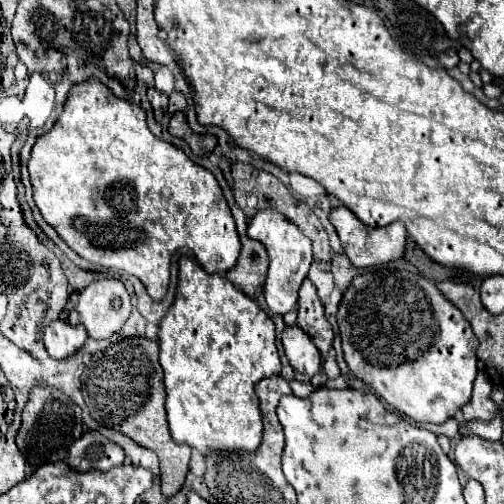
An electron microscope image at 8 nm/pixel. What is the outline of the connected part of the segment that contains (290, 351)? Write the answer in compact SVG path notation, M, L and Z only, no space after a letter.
M298 326L286 328L282 334L282 346L284 346L290 366L296 372L302 372L308 376L314 376L320 372L320 364L322 364L320 352L312 344L312 340L304 334L302 328Z

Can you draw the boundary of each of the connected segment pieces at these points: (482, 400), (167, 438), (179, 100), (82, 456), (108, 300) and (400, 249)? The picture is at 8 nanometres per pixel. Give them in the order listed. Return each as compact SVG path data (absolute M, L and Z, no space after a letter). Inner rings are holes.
M479 370L474 380L471 401L462 407L462 412L466 420L470 418L494 418L498 405L492 401L492 382L485 370Z
M124 338L114 344L110 344L106 350L96 352L90 360L90 366L84 368L84 374L80 376L82 382L82 396L84 402L90 410L90 416L104 428L110 428L114 432L122 432L136 444L154 450L160 456L160 480L162 480L162 494L166 498L174 496L180 492L184 486L184 478L188 474L188 462L190 462L190 448L180 446L172 440L168 422L166 422L166 410L164 410L164 400L166 400L166 390L164 390L164 372L158 362L158 344L148 340L148 338Z
M180 92L170 94L170 104L168 104L168 114L172 116L174 112L184 112L186 110L186 98Z
M86 432L70 444L66 452L66 464L78 472L110 470L124 464L124 450L104 438L100 432Z
M96 280L90 286L86 286L80 292L78 304L74 312L78 314L78 322L88 330L88 336L94 340L106 340L112 334L116 334L128 320L132 310L130 294L126 292L124 284L120 280Z
M336 206L336 208L330 210L330 222L332 222L332 226L338 232L338 238L340 238L340 244L344 248L344 254L358 268L386 264L386 262L402 258L402 254L404 254L406 228L404 228L404 224L400 220L392 222L392 224L384 226L384 228L370 228L370 226L362 224L346 206Z

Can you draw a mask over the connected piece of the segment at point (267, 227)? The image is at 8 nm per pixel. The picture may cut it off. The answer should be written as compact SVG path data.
M272 210L258 212L256 218L250 220L246 234L252 240L262 242L268 252L270 264L268 264L266 282L264 282L264 298L266 298L268 308L276 314L286 314L286 312L294 310L296 300L298 300L296 292L312 264L312 242L306 236L302 236L302 232L292 222L284 220L284 216L280 216L278 212L272 212Z

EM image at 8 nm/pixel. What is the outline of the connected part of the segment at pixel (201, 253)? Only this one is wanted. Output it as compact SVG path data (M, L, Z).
M90 78L90 80L84 80L80 84L74 84L68 92L68 100L64 104L64 110L62 114L58 116L54 128L42 136L38 136L34 148L32 148L32 154L30 154L30 160L28 160L28 172L30 172L30 182L32 182L32 190L34 190L34 204L38 206L42 218L58 232L58 236L78 254L82 256L84 260L88 262L94 262L94 264L100 264L104 268L116 268L116 270L122 270L126 274L132 274L136 276L148 290L148 294L154 298L154 300L162 300L166 290L168 290L168 278L170 278L170 256L182 248L186 250L192 258L196 258L196 262L200 266L204 266L204 270L208 274L216 274L216 272L228 272L228 268L232 268L232 264L236 264L236 256L240 254L240 240L238 240L238 232L236 232L236 226L234 226L234 220L232 220L232 214L230 214L230 208L224 200L224 194L222 194L222 188L218 186L214 174L198 164L194 164L180 148L164 142L164 140L158 140L146 126L146 112L138 106L138 104L132 104L128 100L122 100L118 96L112 94L112 90L108 86L104 86L100 80L96 78Z

